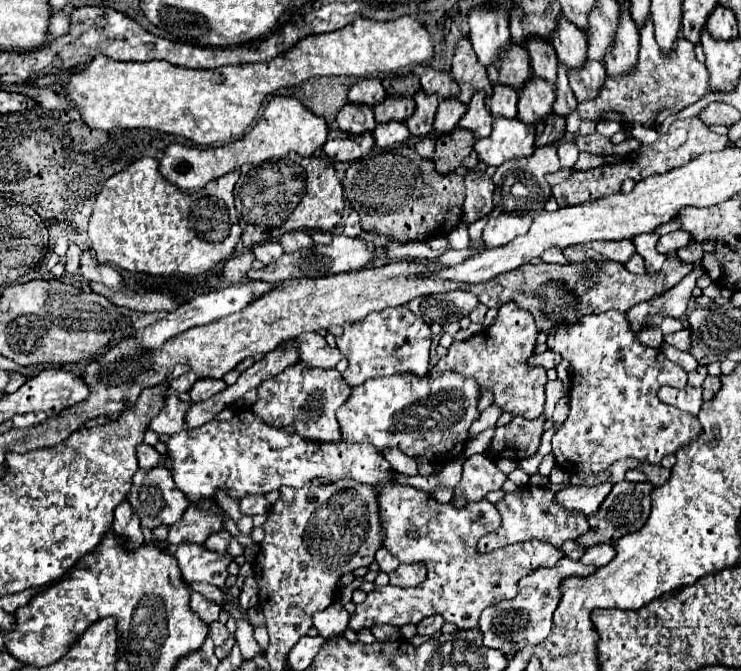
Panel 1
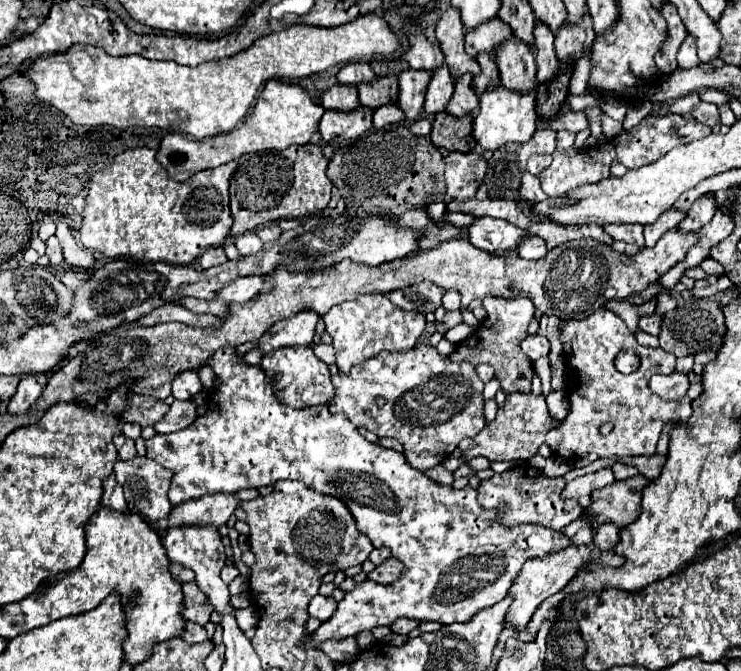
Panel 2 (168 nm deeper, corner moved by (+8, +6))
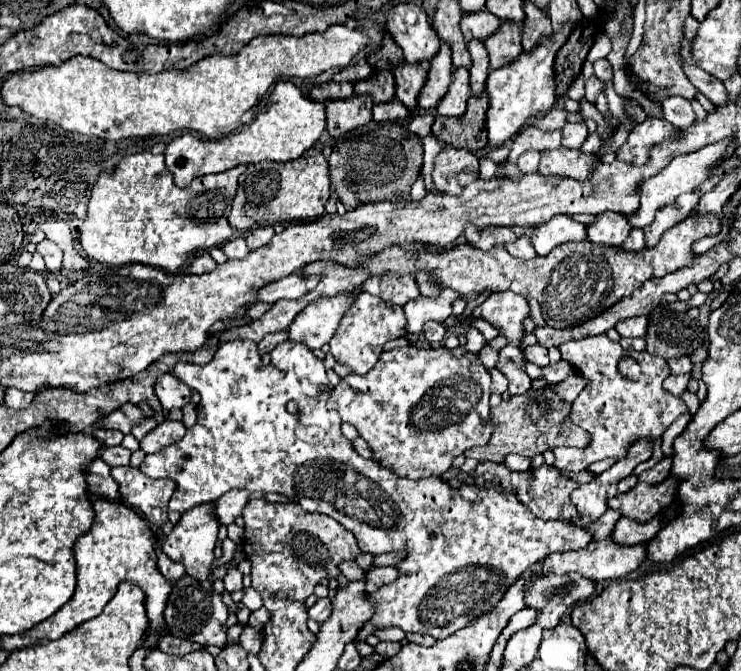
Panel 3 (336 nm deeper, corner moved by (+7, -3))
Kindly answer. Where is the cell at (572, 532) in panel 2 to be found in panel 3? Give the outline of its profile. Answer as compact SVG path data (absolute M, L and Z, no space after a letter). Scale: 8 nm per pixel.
M607 509L607 511L605 511L595 523L591 523L591 527L587 527L587 529L593 533L595 539L609 537L609 533L613 531L613 527L615 527L615 523L617 523L619 517L621 517L619 513L615 513L613 509Z

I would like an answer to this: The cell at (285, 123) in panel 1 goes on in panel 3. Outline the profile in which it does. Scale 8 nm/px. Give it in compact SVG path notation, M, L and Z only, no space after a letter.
M277 81L269 95L269 107L263 109L255 121L239 133L221 139L199 139L191 133L175 137L165 149L167 169L173 173L177 187L187 187L195 177L207 173L221 173L241 163L259 161L291 161L303 155L325 131L325 103L311 101L291 81Z

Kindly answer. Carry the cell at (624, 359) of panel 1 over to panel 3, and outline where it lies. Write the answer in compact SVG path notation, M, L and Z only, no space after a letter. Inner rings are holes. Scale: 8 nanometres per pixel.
M595 335L579 341L567 341L561 347L561 355L567 363L573 365L573 369L583 375L589 385L579 393L579 397L571 405L569 419L585 429L591 437L587 449L575 449L575 447L557 447L553 449L555 455L555 467L559 471L585 471L591 463L603 461L607 457L623 459L627 455L627 449L645 437L657 439L663 435L663 431L683 413L687 413L685 403L679 397L671 397L663 389L663 379L671 373L667 367L667 361L655 355L649 355L647 351L625 351L619 343L613 343L605 335ZM623 357L631 357L639 363L641 375L637 379L629 379L621 375L619 361Z

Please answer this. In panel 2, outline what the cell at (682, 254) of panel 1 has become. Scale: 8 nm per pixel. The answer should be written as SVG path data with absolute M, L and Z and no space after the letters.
M700 196L700 198L692 204L692 208L688 210L688 214L686 214L686 218L682 220L682 224L678 226L678 232L682 232L682 234L698 232L704 224L708 224L708 222L714 218L714 214L716 214L714 202L712 202L710 198L706 198L706 196Z

